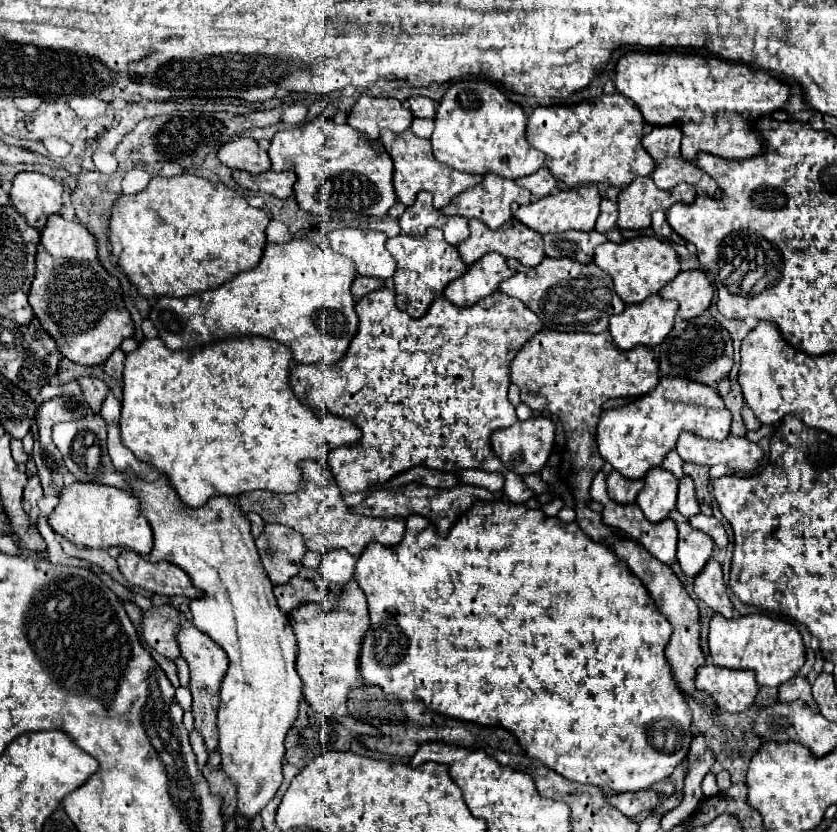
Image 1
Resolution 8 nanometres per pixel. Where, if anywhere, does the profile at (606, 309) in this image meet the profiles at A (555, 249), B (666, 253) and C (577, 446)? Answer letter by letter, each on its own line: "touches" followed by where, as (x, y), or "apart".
A: touches (570, 259)
B: touches (612, 282)
C: touches (575, 331)

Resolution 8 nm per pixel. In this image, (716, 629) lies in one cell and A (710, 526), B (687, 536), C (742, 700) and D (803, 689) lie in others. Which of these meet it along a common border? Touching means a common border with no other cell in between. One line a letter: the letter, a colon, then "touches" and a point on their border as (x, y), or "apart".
A: apart
B: apart
C: touches (740, 669)
D: touches (786, 681)

